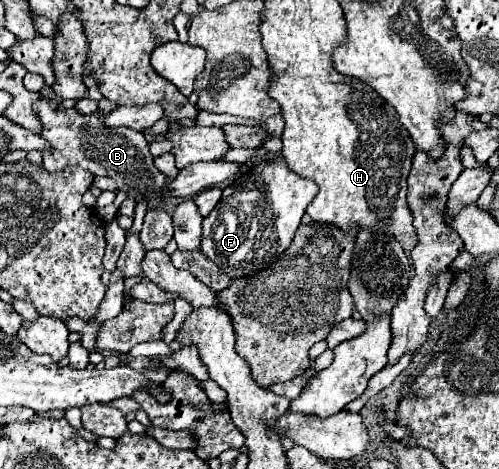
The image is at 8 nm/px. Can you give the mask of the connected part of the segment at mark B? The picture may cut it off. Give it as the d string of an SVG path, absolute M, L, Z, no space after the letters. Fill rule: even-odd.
M45 97L33 103L33 111L41 121L39 135L49 143L49 149L43 151L43 167L47 171L61 171L61 167L79 165L93 175L111 177L115 183L121 181L121 187L127 189L129 197L135 201L145 199L149 209L163 205L163 201L167 199L163 191L167 179L161 171L155 169L149 145L141 131L133 131L129 127L109 129L99 113L81 115L75 107L65 111L59 109L59 101L51 101Z

